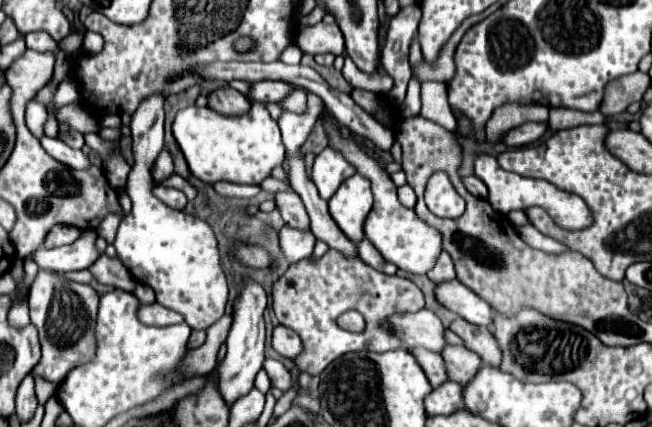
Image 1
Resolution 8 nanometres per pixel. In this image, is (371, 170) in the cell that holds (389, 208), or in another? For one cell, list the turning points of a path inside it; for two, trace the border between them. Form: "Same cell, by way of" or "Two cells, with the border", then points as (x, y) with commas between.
Same cell, by way of (380, 189)

